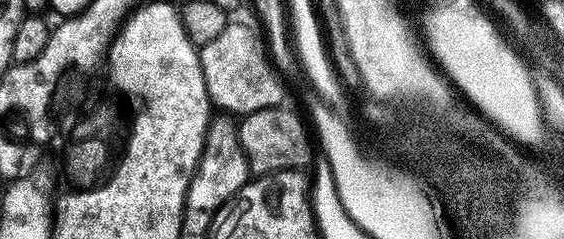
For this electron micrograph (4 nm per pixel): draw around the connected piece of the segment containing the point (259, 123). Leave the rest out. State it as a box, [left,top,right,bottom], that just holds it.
[237,105,315,176]

